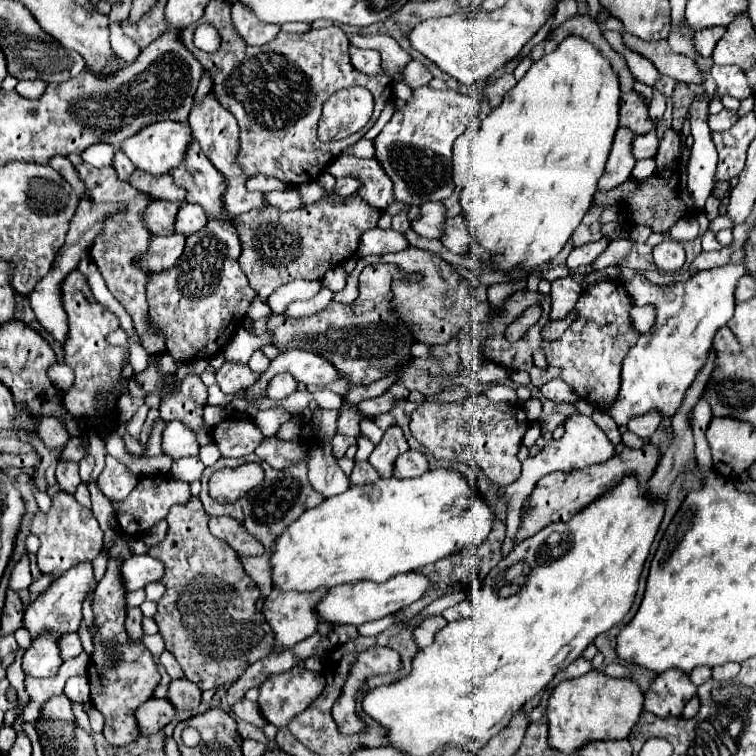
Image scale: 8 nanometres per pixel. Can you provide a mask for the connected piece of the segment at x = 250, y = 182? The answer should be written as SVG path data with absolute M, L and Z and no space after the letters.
M253 175L247 179L247 189L249 191L261 191L261 193L267 193L267 191L283 191L287 189L287 185L275 177L265 177L265 175Z

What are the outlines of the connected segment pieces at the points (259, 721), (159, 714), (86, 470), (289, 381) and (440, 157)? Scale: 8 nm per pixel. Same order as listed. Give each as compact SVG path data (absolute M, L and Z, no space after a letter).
M241 699L239 703L235 703L235 705L233 705L233 713L235 713L239 719L243 719L243 721L259 727L259 729L263 729L263 725L265 725L265 721L263 721L263 717L261 717L261 713L259 713L259 707L257 707L255 703L247 701L247 699Z
M149 699L137 711L135 719L139 721L139 735L155 735L175 717L175 707L167 699Z
M85 455L81 461L79 461L79 469L81 469L81 481L83 483L89 483L89 477L91 477L91 471L93 471L93 457L91 455Z
M281 373L281 375L275 375L271 379L271 383L267 385L265 393L271 397L271 399L285 399L287 395L291 395L293 391L297 391L297 381L289 375L289 373Z
M429 85L419 87L413 91L407 105L395 111L389 125L373 139L375 159L383 165L387 177L393 183L393 193L397 201L405 205L423 205L427 201L443 201L453 193L453 179L451 179L451 147L453 141L469 127L473 119L477 119L481 107L481 95L463 95L457 91L437 91Z

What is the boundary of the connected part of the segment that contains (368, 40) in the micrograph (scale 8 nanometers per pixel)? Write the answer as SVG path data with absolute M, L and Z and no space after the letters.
M347 33L349 45L357 49L377 49L383 57L383 69L393 81L401 81L403 67L411 61L411 55L399 47L399 43L383 33L377 35L361 35L361 33Z

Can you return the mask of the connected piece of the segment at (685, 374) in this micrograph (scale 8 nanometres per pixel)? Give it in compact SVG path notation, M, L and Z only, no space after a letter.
M745 261L739 265L723 265L709 271L699 271L687 281L675 281L669 285L655 285L643 273L623 281L627 293L631 293L633 305L653 305L655 323L627 353L621 365L621 387L611 405L599 407L619 427L629 419L641 417L649 411L659 411L661 417L673 417L679 409L685 391L695 381L699 369L707 363L713 337L717 329L727 325L735 309L735 285L745 275Z

